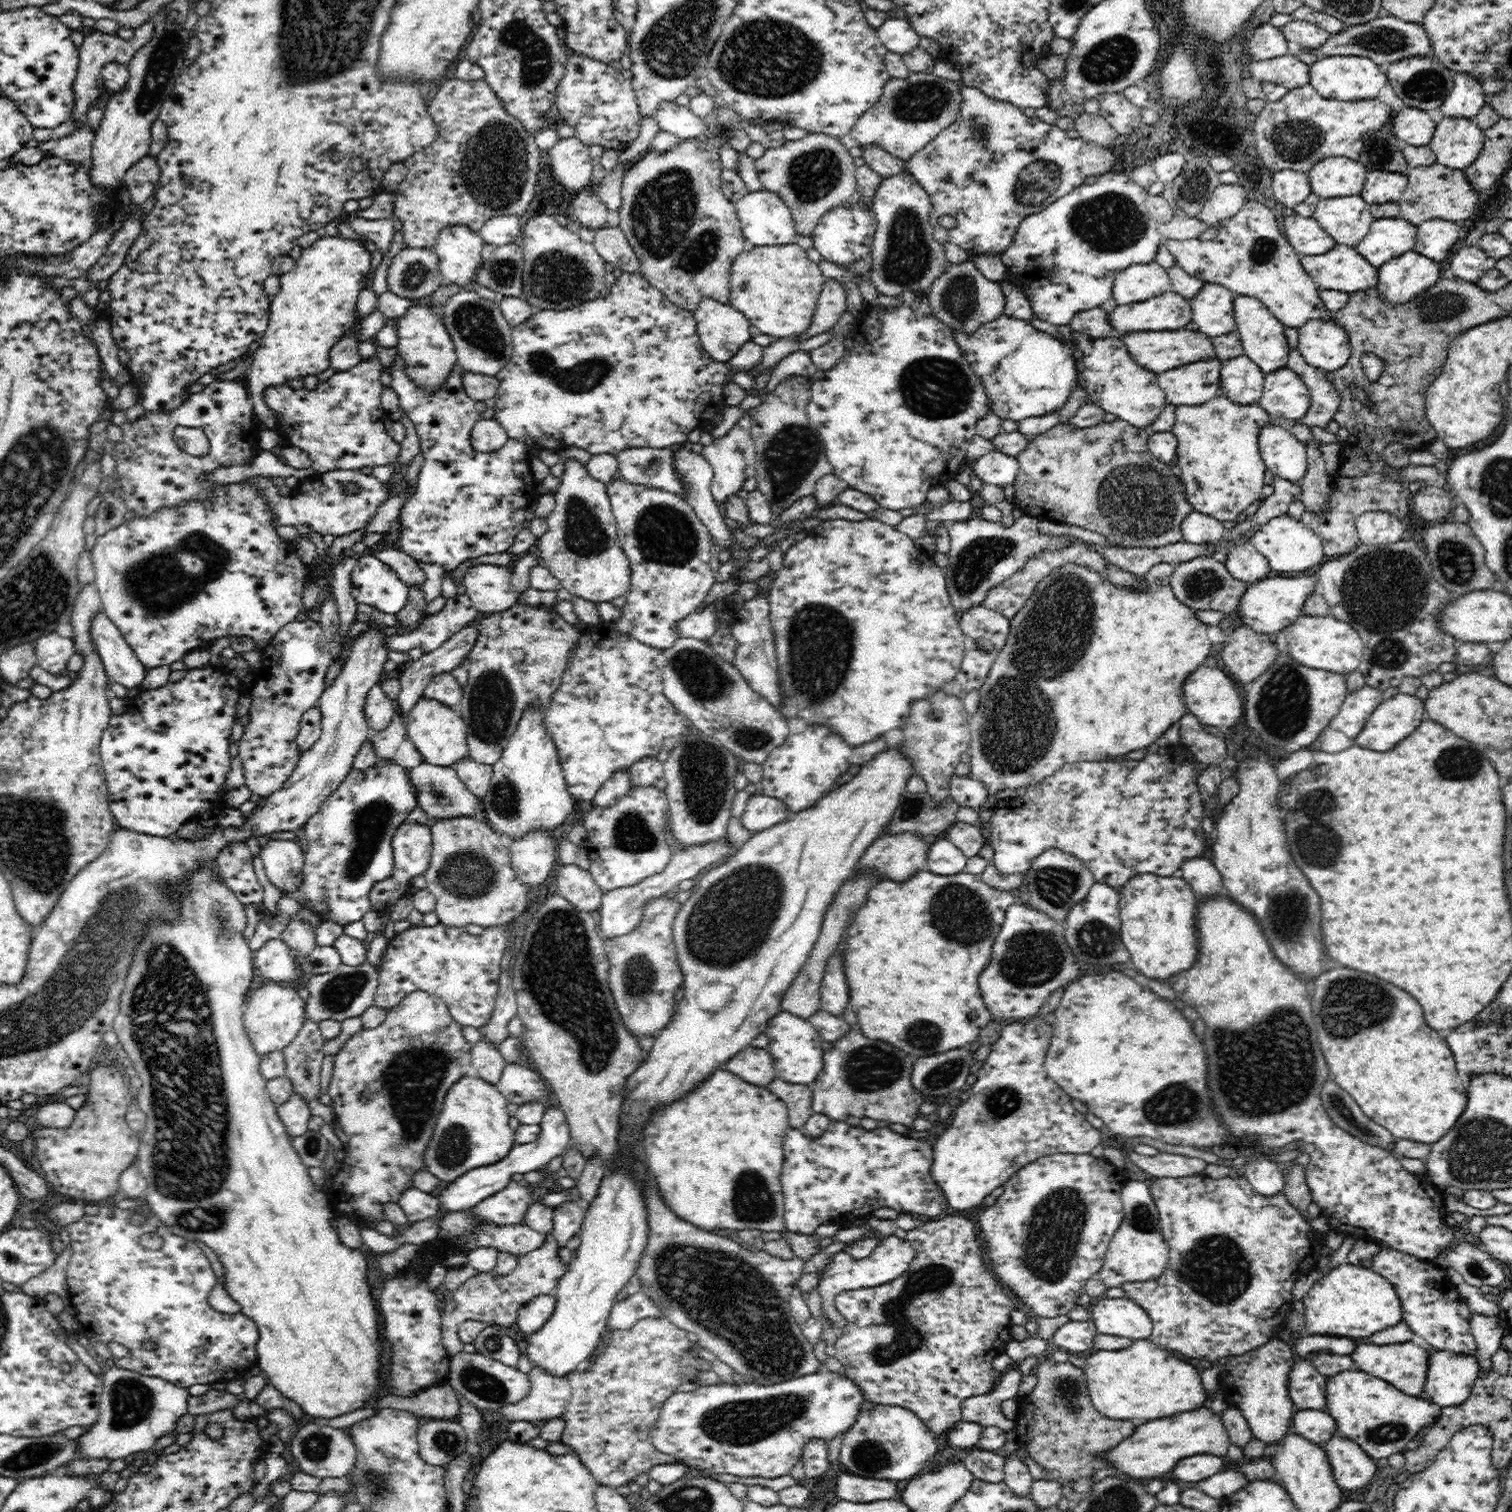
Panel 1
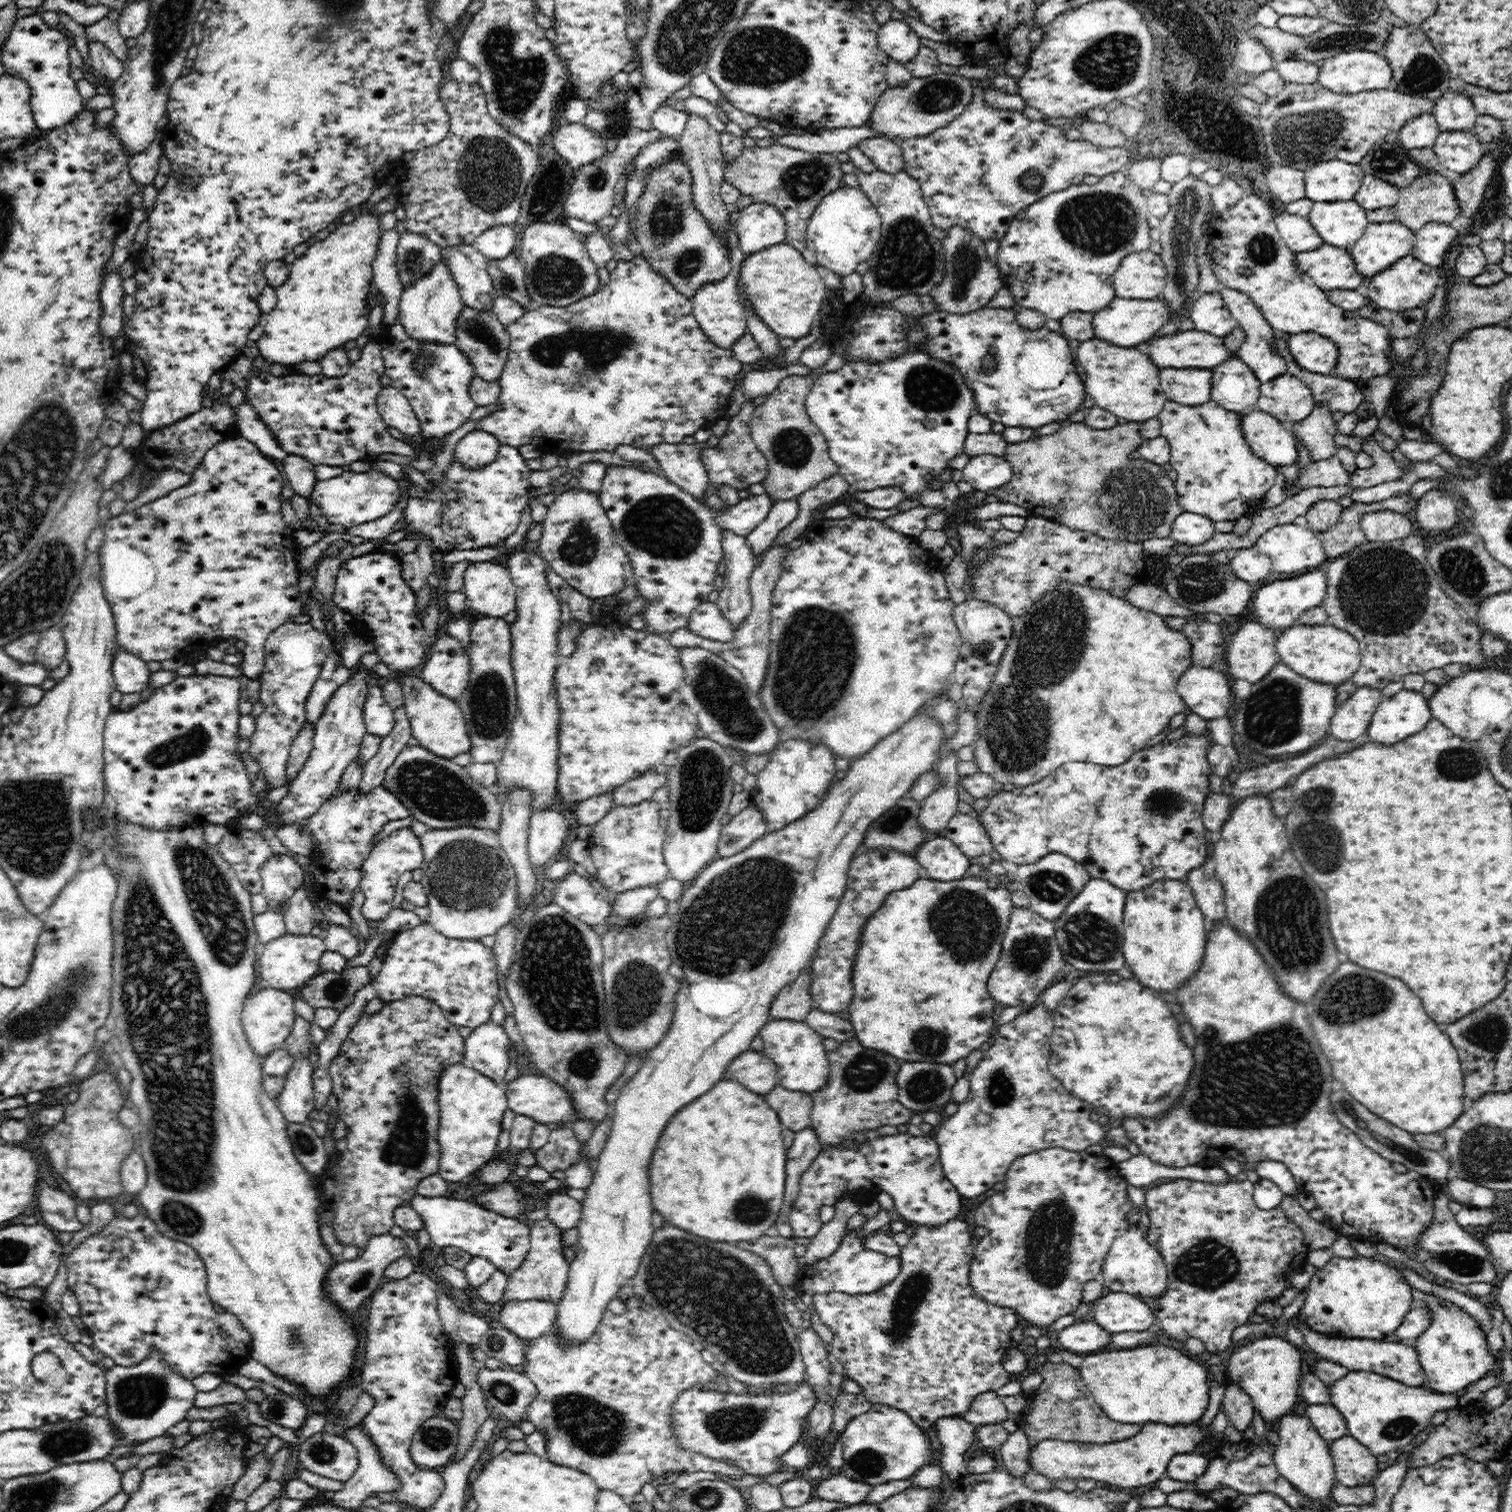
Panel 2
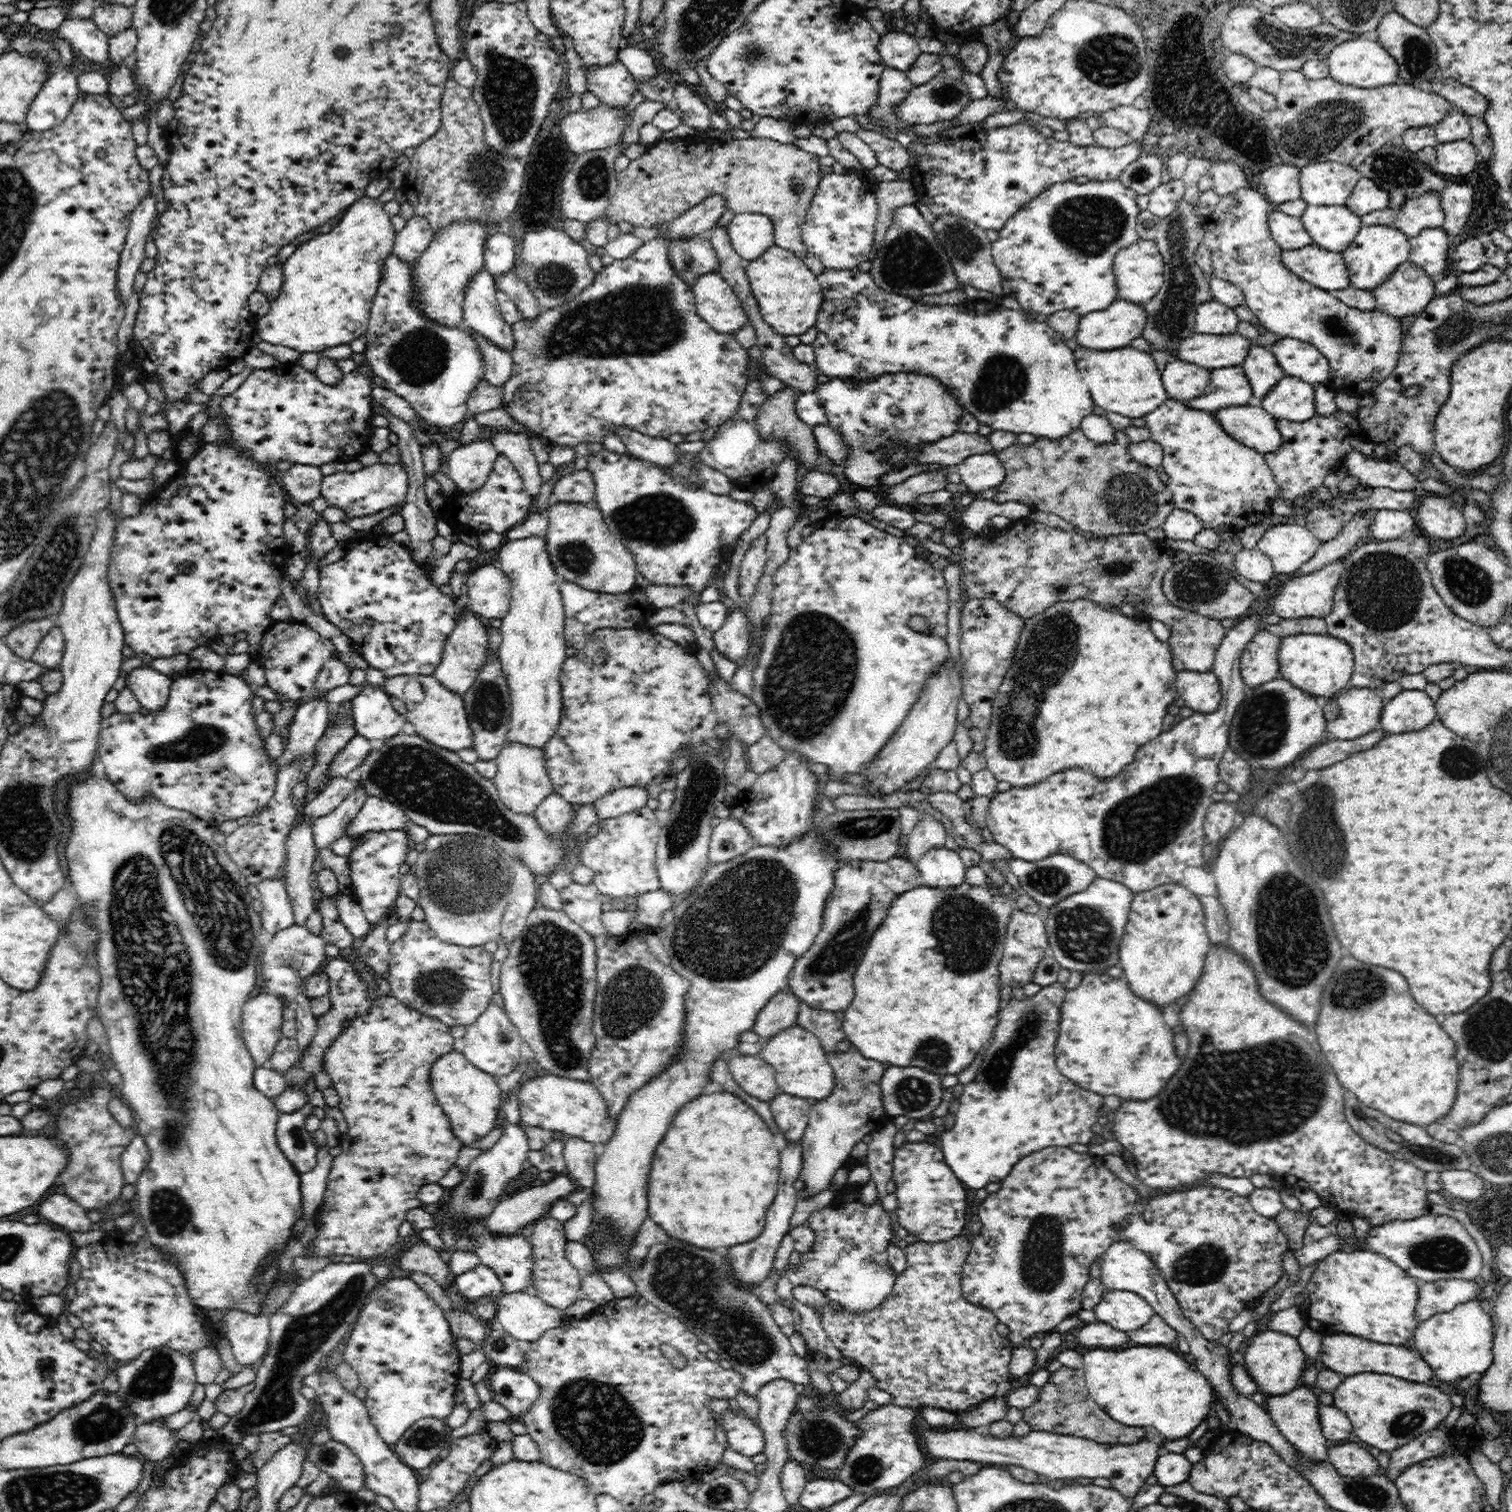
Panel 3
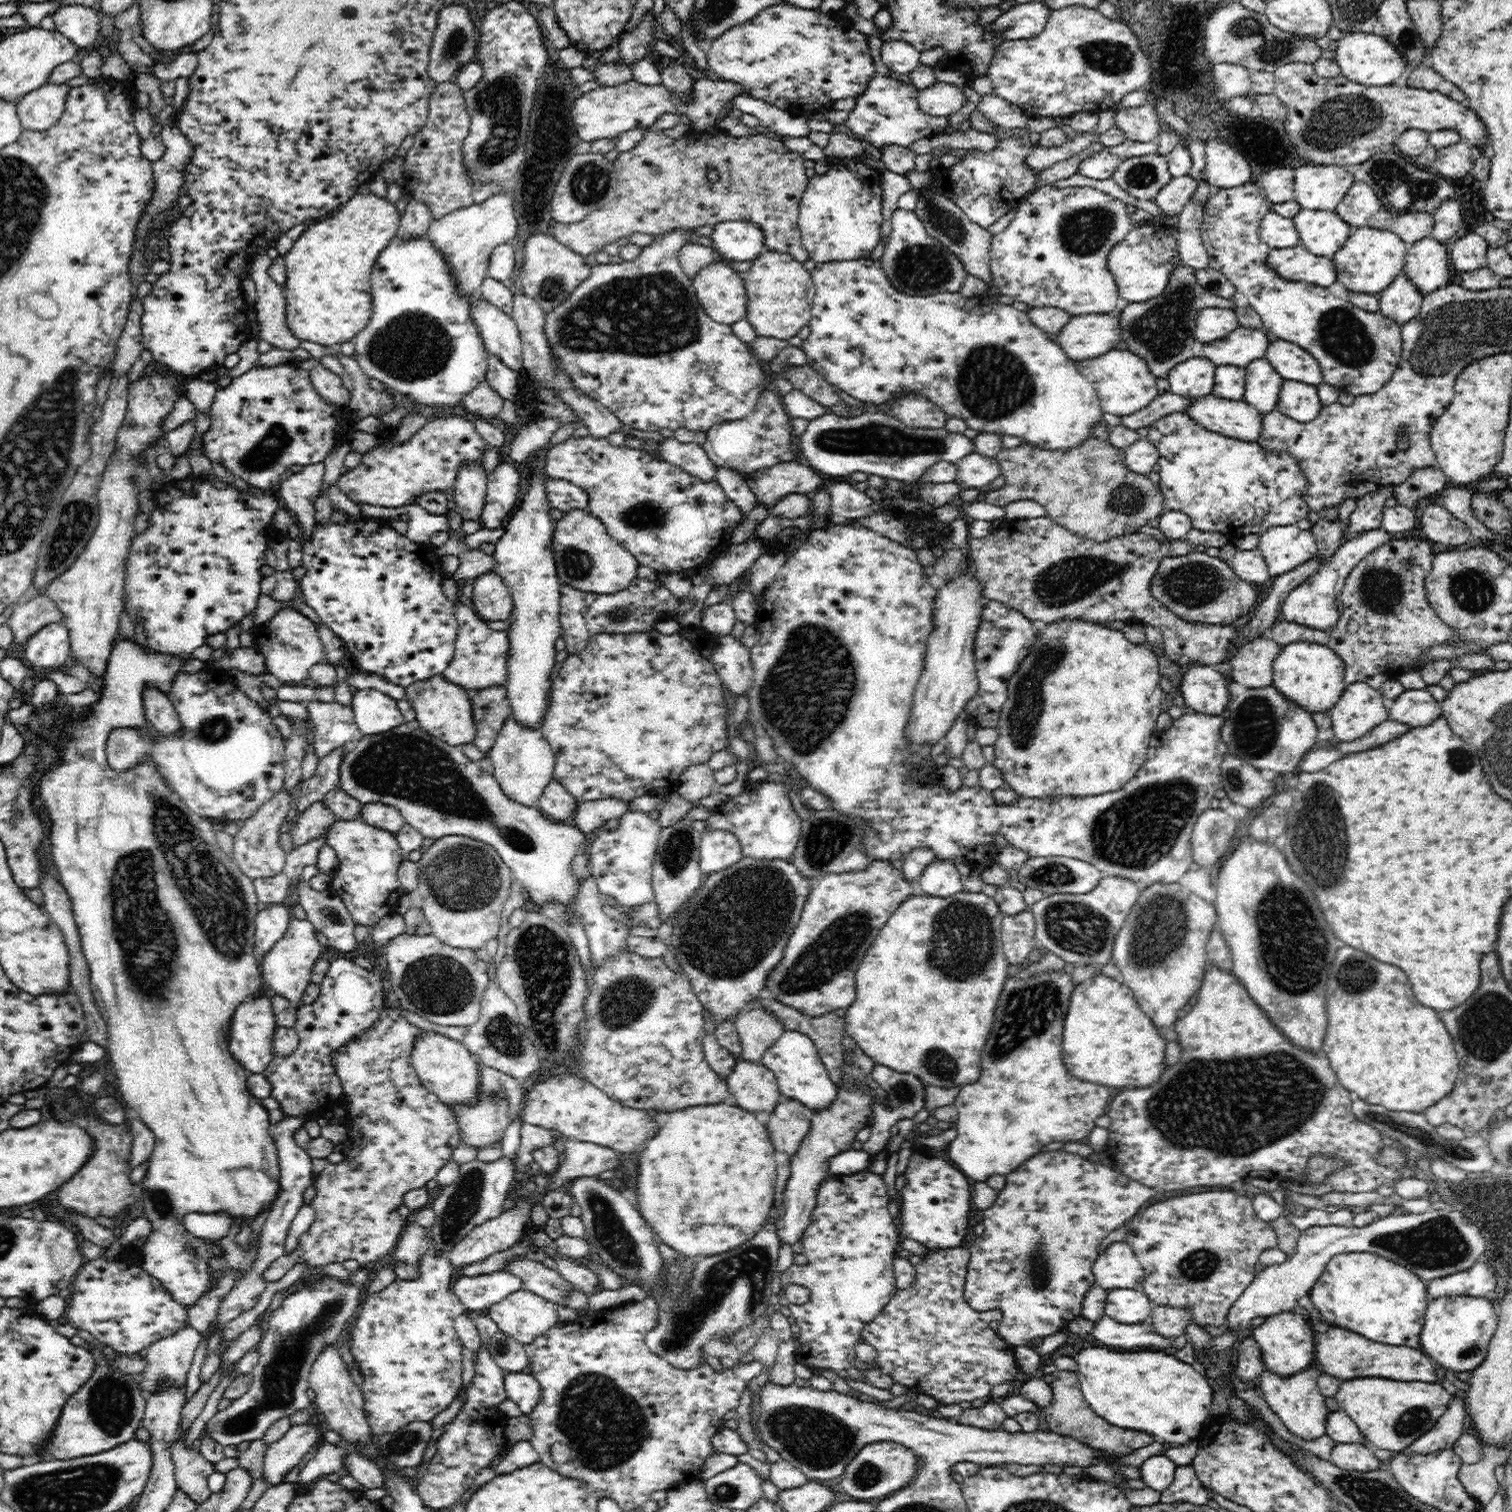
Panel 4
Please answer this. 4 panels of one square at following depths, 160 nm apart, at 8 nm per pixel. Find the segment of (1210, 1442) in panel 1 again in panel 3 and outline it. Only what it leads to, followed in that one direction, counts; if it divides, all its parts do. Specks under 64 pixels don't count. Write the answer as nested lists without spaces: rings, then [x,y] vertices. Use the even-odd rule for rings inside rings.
[[[959,1425],[954,1430],[938,1430],[937,1428],[926,1429],[920,1432],[918,1439],[926,1446],[927,1452],[932,1456],[950,1460],[970,1460],[979,1462],[984,1466],[1007,1466],[1018,1465],[1022,1468],[1027,1468],[1036,1474],[1039,1474],[1041,1479],[1049,1480],[1066,1480],[1066,1478],[1106,1478],[1110,1480],[1111,1487],[1118,1490],[1123,1496],[1126,1496],[1131,1503],[1134,1502],[1134,1496],[1144,1484],[1146,1478],[1153,1474],[1156,1460],[1162,1455],[1164,1448],[1164,1440],[1142,1439],[1137,1443],[1132,1444],[1098,1444],[1096,1441],[1088,1440],[1084,1437],[1072,1435],[1052,1434],[1051,1432],[1032,1431],[1028,1436],[1010,1436],[1008,1438],[996,1438],[991,1434],[982,1435],[975,1432],[974,1429]]]

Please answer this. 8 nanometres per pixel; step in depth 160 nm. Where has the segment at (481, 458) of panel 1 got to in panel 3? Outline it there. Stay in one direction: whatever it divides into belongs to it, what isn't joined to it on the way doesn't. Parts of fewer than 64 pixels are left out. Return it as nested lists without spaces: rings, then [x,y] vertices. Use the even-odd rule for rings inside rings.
[[[393,253],[385,261],[381,271],[379,288],[374,298],[369,318],[369,326],[363,337],[366,337],[364,362],[370,367],[372,375],[386,380],[388,388],[404,398],[412,408],[424,418],[430,426],[438,428],[459,428],[468,416],[467,401],[476,385],[484,379],[484,361],[479,353],[479,346],[463,324],[458,327],[444,327],[425,318],[414,301],[414,283],[412,283],[414,263],[408,265],[400,261]],[[499,455],[482,488],[464,494],[457,491],[457,498],[444,505],[438,517],[447,522],[458,534],[466,530],[471,534],[492,530],[505,536],[510,528],[521,524],[528,517],[533,501],[516,467],[510,459]]]

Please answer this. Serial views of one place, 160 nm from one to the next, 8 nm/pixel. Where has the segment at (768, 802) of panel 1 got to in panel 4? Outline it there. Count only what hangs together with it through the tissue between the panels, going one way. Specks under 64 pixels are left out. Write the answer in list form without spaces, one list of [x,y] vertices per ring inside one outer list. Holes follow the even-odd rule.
[[[707,829],[702,833],[698,865],[704,878],[742,860],[738,837],[726,830]]]

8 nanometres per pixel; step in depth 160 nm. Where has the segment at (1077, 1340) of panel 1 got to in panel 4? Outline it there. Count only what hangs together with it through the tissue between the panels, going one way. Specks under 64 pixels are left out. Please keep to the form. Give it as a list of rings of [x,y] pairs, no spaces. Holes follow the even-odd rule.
[[[1101,1316],[1095,1322],[1092,1336],[1096,1342],[1116,1348],[1134,1348],[1134,1346],[1156,1346],[1158,1350],[1173,1351],[1174,1338],[1164,1338],[1152,1330],[1151,1323],[1140,1322],[1124,1324],[1113,1318]]]

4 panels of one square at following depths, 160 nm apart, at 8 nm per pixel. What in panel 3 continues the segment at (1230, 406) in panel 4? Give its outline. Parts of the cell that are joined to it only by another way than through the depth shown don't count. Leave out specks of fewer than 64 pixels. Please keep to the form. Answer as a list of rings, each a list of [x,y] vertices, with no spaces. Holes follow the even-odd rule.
[[[1236,405],[1214,412],[1214,417],[1234,440],[1262,455],[1276,452],[1282,446],[1276,419],[1260,406]]]

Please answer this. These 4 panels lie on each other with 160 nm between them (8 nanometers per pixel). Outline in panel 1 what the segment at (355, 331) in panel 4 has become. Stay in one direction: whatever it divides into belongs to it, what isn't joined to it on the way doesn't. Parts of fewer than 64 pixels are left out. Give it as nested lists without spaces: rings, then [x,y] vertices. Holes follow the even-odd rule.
[[[322,235],[314,244],[302,249],[301,256],[296,261],[293,270],[280,276],[281,288],[276,296],[271,298],[269,324],[265,336],[260,339],[259,347],[252,354],[249,369],[245,372],[250,393],[252,393],[253,410],[260,423],[268,429],[274,429],[280,422],[276,413],[265,402],[266,388],[282,386],[288,380],[302,378],[308,374],[318,375],[330,368],[330,350],[348,332],[356,330],[361,318],[358,317],[357,301],[362,290],[370,287],[372,272],[376,261],[362,246],[362,242]]]

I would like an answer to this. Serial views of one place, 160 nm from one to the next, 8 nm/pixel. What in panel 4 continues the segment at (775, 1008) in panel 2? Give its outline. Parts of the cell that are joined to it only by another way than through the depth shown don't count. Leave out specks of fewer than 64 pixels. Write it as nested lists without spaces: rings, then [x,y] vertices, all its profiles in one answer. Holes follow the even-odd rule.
[[[754,1006],[746,1010],[746,1012],[740,1013],[734,1019],[734,1022],[736,1032],[738,1037],[740,1037],[740,1045],[742,1045],[742,1052],[740,1052],[742,1060],[758,1064],[762,1060],[764,1052],[782,1036],[782,1033],[785,1031],[784,1024],[774,1014],[764,1009],[764,1007]]]

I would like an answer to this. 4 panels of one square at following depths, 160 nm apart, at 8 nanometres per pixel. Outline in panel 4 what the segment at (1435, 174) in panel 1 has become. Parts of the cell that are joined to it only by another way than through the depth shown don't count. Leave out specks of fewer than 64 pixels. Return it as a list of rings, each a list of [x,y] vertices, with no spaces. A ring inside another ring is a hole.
[[[1408,211],[1393,218],[1389,230],[1396,233],[1410,248],[1417,240],[1430,237],[1434,226],[1433,215],[1424,211]]]

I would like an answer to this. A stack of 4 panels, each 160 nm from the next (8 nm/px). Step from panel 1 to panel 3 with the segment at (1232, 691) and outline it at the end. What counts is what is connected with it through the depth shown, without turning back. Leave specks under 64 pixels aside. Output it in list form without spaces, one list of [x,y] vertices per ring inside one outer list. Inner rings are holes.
[[[1177,671],[1175,685],[1188,708],[1204,714],[1218,710],[1222,693],[1214,671]]]

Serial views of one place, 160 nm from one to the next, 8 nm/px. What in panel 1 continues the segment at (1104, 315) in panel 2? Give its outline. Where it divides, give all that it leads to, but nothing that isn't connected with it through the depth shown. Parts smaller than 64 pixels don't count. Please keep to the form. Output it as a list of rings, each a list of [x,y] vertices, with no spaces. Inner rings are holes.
[[[1168,291],[1145,302],[1117,306],[1108,314],[1114,336],[1132,332],[1178,331],[1192,322],[1190,300]]]

